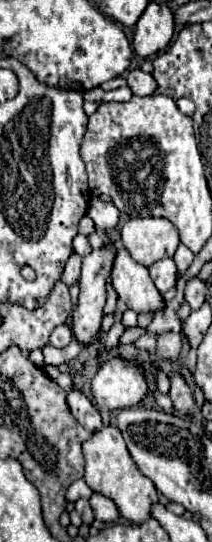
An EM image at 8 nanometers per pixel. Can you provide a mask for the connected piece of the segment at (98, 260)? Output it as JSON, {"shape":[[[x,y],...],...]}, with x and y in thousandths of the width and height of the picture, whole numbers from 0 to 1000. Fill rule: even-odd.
{"shape":[[[542,456],[448,459],[410,474],[392,474],[392,496],[373,515],[382,541],[363,552],[363,566],[335,581],[344,618],[392,640],[467,629],[486,566],[505,552],[495,526],[514,518],[533,474],[542,474]]]}

